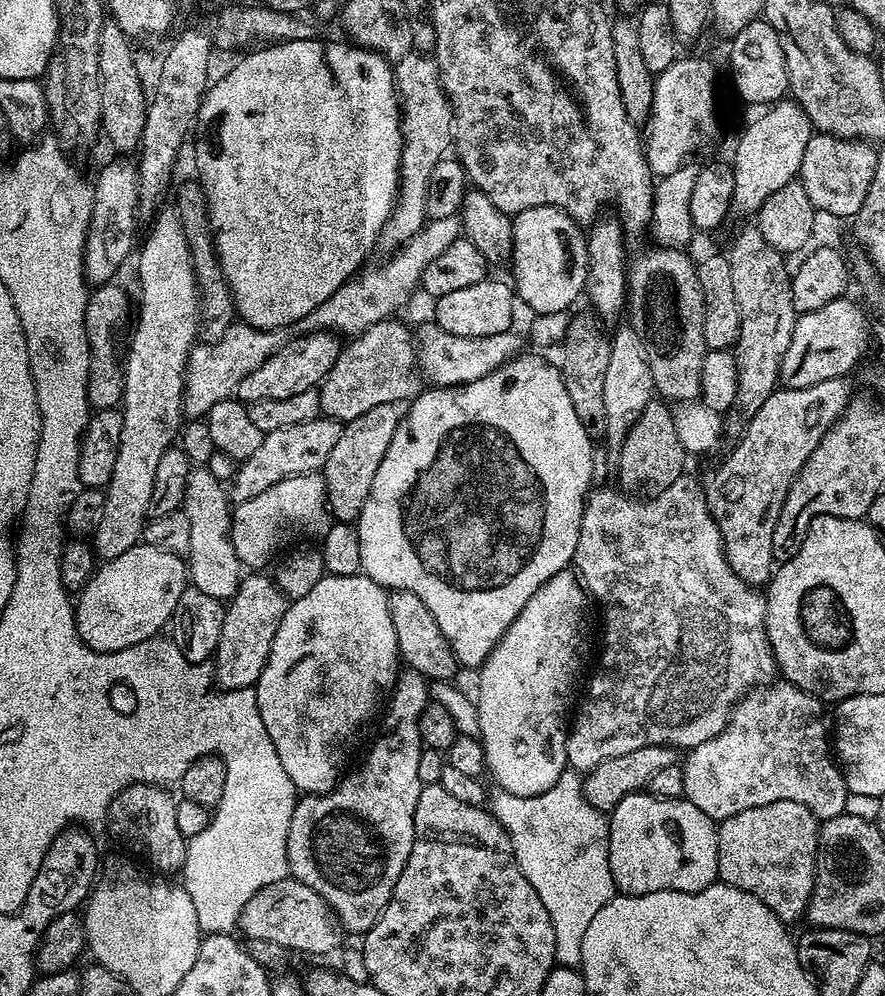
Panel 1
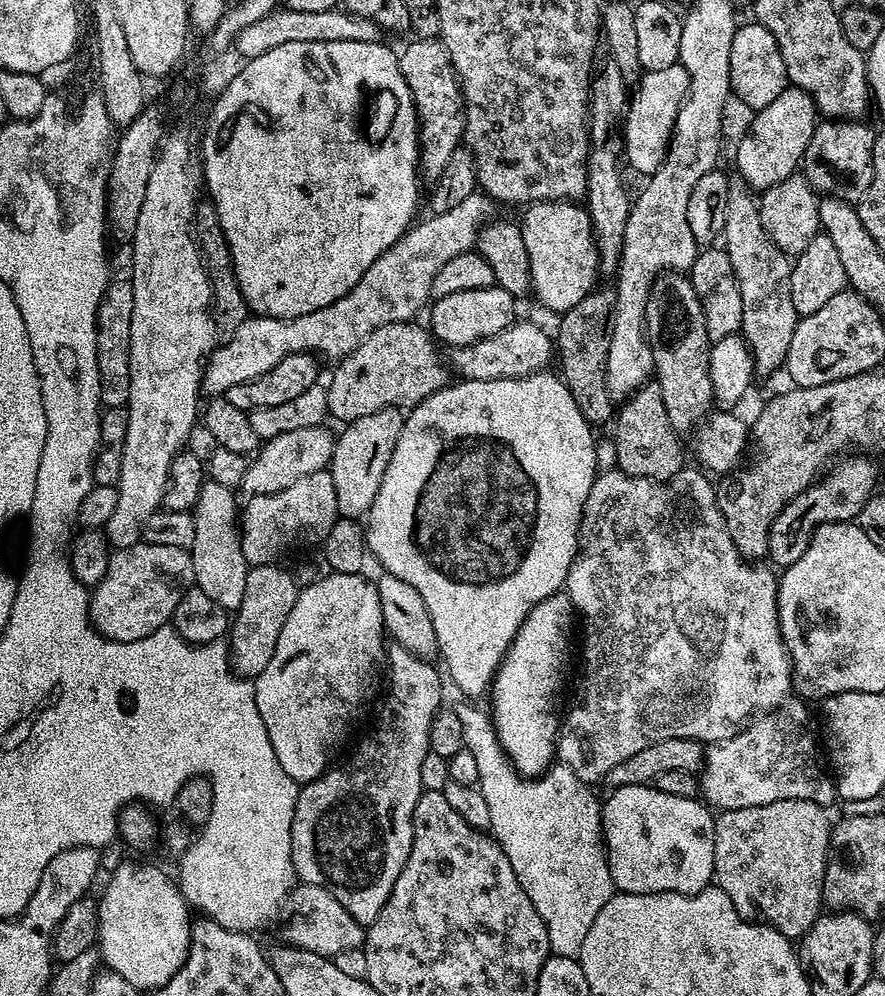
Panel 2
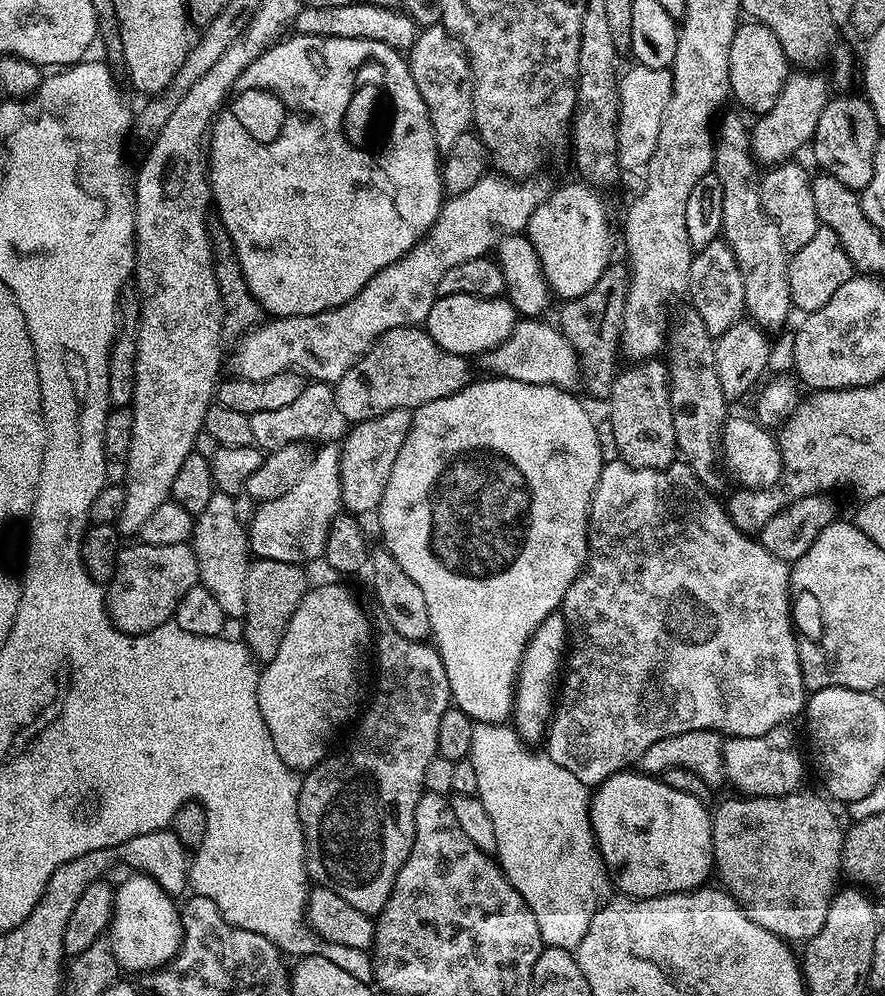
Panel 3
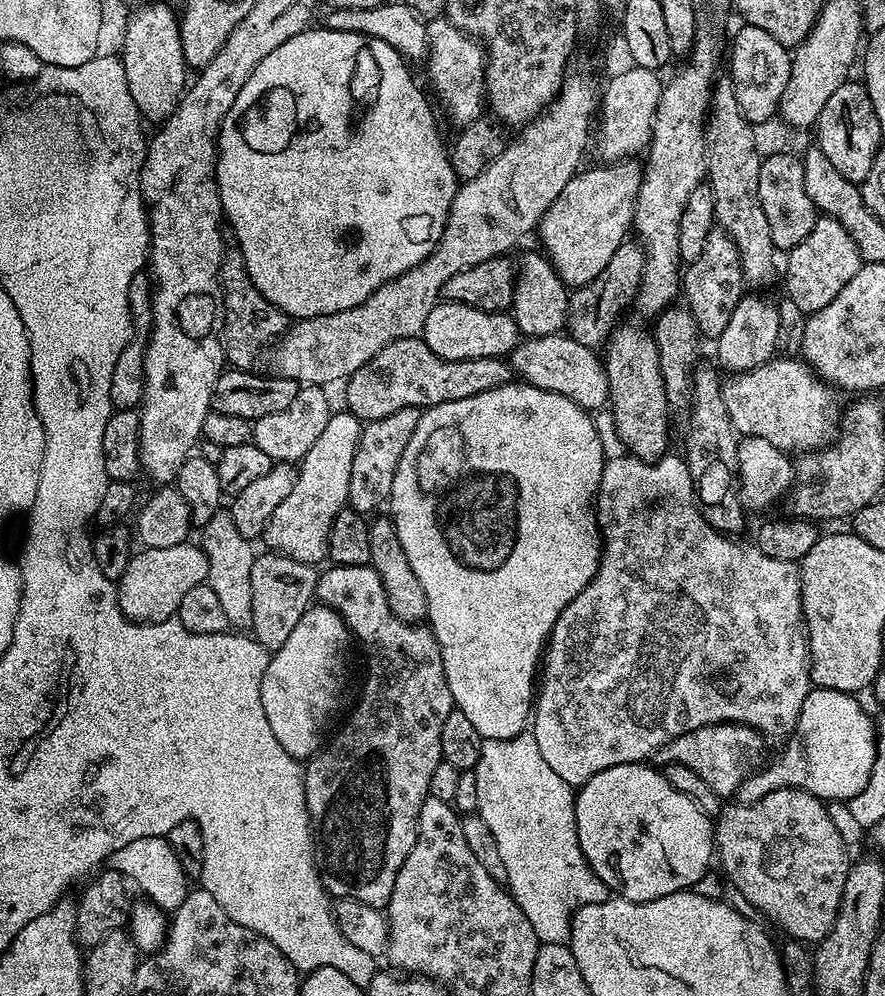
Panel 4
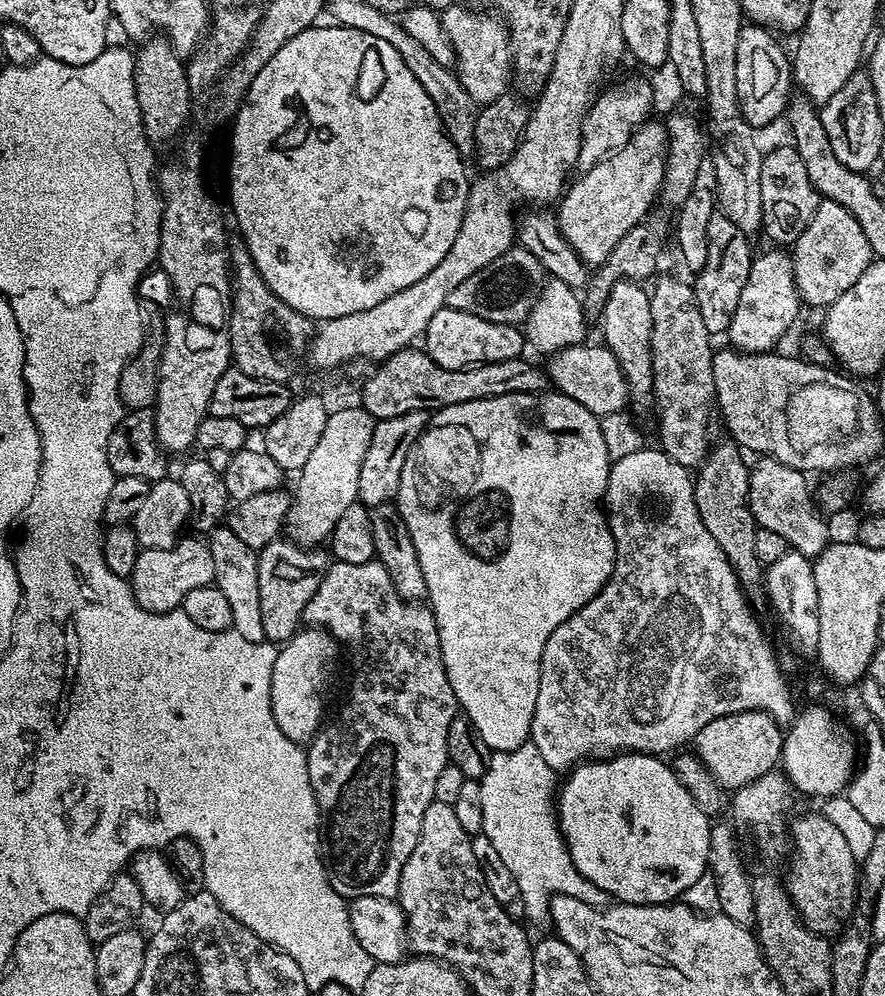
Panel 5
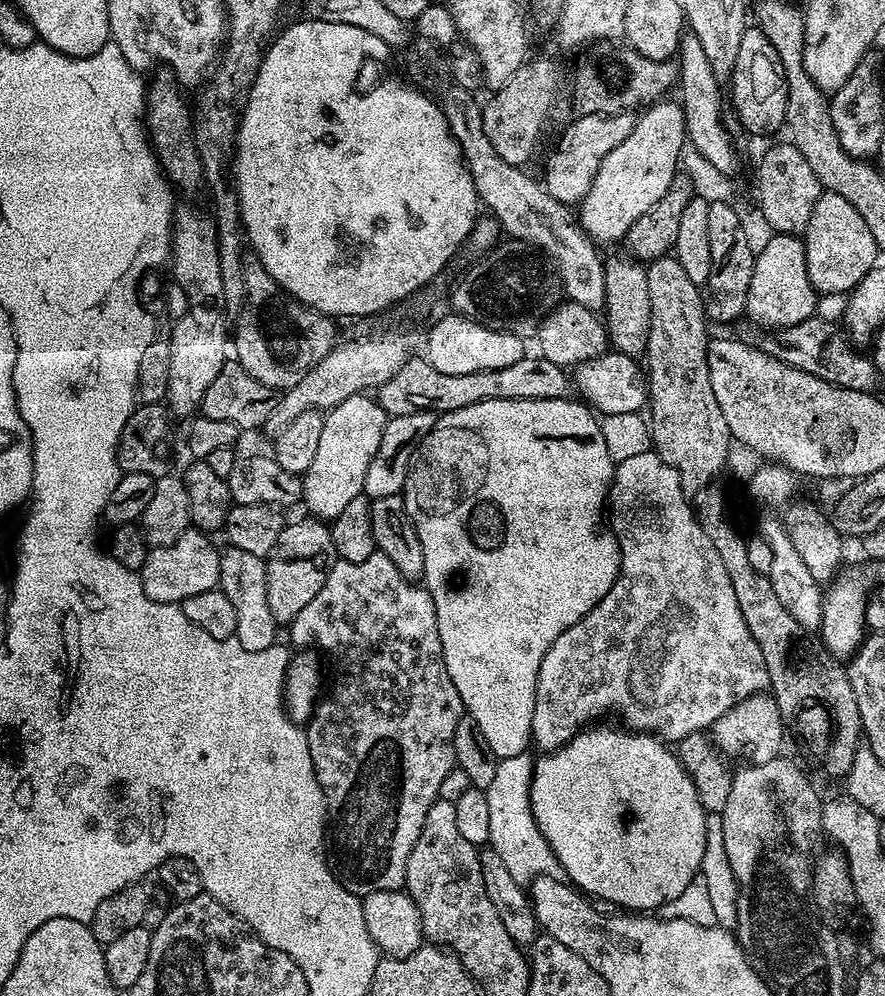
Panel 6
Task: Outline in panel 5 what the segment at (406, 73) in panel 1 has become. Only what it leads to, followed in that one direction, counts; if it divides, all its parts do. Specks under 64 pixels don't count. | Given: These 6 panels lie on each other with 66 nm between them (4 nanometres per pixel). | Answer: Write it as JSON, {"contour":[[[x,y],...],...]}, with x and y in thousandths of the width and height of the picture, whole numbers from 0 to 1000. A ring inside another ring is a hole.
{"contour":[[[512,2],[503,12],[497,13],[499,30],[506,32],[513,46],[515,63],[513,73],[521,86],[531,94],[539,106],[558,102],[575,91],[576,69],[579,66],[579,45],[574,43],[574,29],[564,15],[550,16],[533,8],[523,8],[520,2]]]}

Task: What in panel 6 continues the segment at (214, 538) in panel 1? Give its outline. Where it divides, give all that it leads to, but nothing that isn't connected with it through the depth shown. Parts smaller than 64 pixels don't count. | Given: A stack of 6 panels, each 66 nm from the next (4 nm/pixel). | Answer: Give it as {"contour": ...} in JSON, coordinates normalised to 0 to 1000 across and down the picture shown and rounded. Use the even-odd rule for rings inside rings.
{"contour":[[[261,548],[254,549],[249,556],[249,593],[260,600],[264,607],[269,629],[267,642],[273,653],[301,653],[306,647],[313,646],[314,628],[310,616],[305,616],[305,606],[301,604],[301,565],[295,559],[269,552]]]}

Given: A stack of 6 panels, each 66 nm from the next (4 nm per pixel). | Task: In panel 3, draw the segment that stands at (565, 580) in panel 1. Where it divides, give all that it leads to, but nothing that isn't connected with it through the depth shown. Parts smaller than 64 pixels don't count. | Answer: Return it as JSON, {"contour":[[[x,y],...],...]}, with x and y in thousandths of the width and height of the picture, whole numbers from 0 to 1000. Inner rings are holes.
{"contour":[[[625,616],[611,624],[592,654],[588,675],[583,678],[583,706],[579,709],[577,722],[586,739],[594,745],[616,742],[625,715],[626,692],[635,675],[635,656],[640,651],[640,642],[641,627],[637,620],[633,616]]]}

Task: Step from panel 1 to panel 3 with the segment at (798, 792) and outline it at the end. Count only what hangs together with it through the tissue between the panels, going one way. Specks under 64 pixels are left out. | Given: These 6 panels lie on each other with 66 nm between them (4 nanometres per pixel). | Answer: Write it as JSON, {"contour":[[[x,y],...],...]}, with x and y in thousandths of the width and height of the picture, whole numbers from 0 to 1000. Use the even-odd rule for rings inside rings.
{"contour":[[[882,729],[860,739],[837,739],[818,746],[818,781],[833,791],[833,796],[846,799],[887,799],[901,794],[908,783],[908,763],[895,747],[889,730]]]}

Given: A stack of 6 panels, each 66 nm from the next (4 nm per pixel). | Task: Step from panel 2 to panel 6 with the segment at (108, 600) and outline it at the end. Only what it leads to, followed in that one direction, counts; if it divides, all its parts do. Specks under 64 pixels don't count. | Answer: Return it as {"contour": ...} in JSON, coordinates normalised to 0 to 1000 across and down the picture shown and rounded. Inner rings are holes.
{"contour":[[[215,528],[192,548],[168,549],[165,564],[156,575],[160,592],[174,604],[202,606],[205,602],[219,596],[229,596],[232,592],[245,589],[249,584],[250,551],[240,547],[241,539],[236,535]]]}

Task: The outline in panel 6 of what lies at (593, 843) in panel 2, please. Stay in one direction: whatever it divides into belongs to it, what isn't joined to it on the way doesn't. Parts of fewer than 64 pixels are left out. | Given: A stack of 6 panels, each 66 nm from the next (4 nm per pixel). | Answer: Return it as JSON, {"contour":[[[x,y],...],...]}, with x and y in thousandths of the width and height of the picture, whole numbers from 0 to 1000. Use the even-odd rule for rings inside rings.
{"contour":[[[597,755],[581,761],[564,764],[558,773],[558,785],[549,793],[549,806],[554,812],[554,841],[551,847],[567,860],[581,886],[597,890],[609,880],[628,880],[633,866],[626,853],[617,845],[612,833],[608,833],[601,816],[598,789],[601,788],[602,760]]]}

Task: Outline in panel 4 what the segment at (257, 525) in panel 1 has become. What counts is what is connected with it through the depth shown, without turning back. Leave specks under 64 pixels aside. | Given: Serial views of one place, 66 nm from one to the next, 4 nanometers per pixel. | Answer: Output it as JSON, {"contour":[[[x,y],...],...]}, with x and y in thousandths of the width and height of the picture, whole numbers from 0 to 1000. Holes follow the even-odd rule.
{"contour":[[[380,412],[376,413],[375,418],[368,424],[368,432],[364,432],[364,437],[355,443],[355,448],[350,448],[350,452],[346,452],[342,462],[338,463],[337,473],[334,476],[334,483],[332,484],[332,493],[328,495],[324,500],[310,512],[310,516],[305,518],[305,524],[301,524],[301,532],[296,539],[297,545],[303,546],[302,549],[306,553],[315,554],[319,558],[327,558],[332,560],[337,564],[342,566],[351,566],[354,568],[360,567],[360,562],[364,563],[369,559],[371,556],[371,541],[373,540],[373,528],[377,528],[377,520],[382,520],[382,516],[391,509],[393,506],[393,493],[395,492],[395,476],[398,475],[398,469],[400,468],[400,456],[405,452],[405,444],[407,443],[407,431],[409,429],[408,422],[400,417],[399,414],[392,412]]]}

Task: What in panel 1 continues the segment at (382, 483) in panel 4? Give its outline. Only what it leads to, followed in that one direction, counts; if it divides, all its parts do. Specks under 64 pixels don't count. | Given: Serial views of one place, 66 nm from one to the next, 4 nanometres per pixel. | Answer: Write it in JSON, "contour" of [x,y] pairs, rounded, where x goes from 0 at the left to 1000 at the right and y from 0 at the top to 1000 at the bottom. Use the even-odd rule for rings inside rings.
{"contour":[[[432,404],[432,408],[421,408],[409,416],[409,420],[400,420],[385,429],[382,444],[377,452],[373,452],[373,460],[368,460],[364,471],[376,523],[395,526],[406,522],[423,476],[427,476],[427,467],[436,460],[436,451],[441,449],[441,440],[445,440],[445,432],[452,427],[453,417],[452,406]]]}

